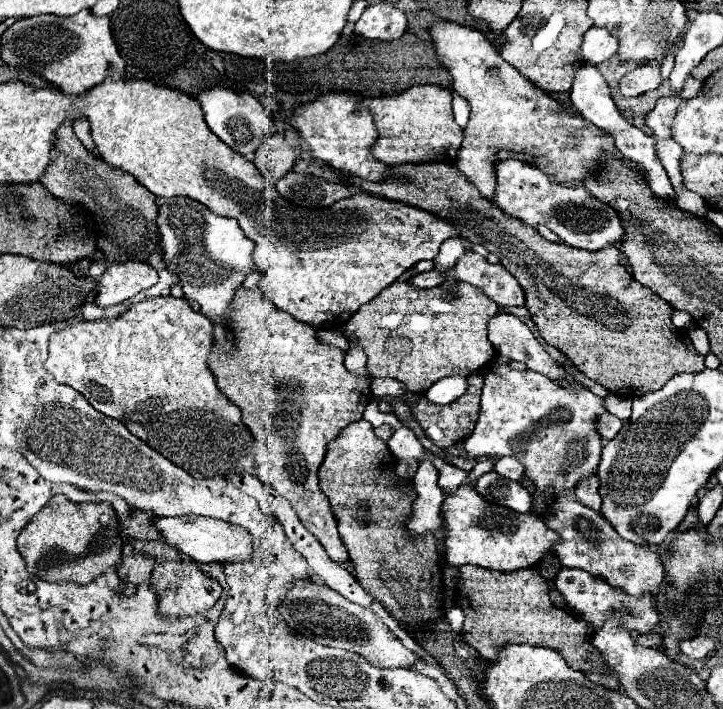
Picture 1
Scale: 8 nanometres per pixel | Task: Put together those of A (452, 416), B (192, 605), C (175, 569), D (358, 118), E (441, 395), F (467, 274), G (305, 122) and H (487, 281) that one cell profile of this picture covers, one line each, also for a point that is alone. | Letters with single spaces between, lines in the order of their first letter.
A
B C
D G
E
F H

